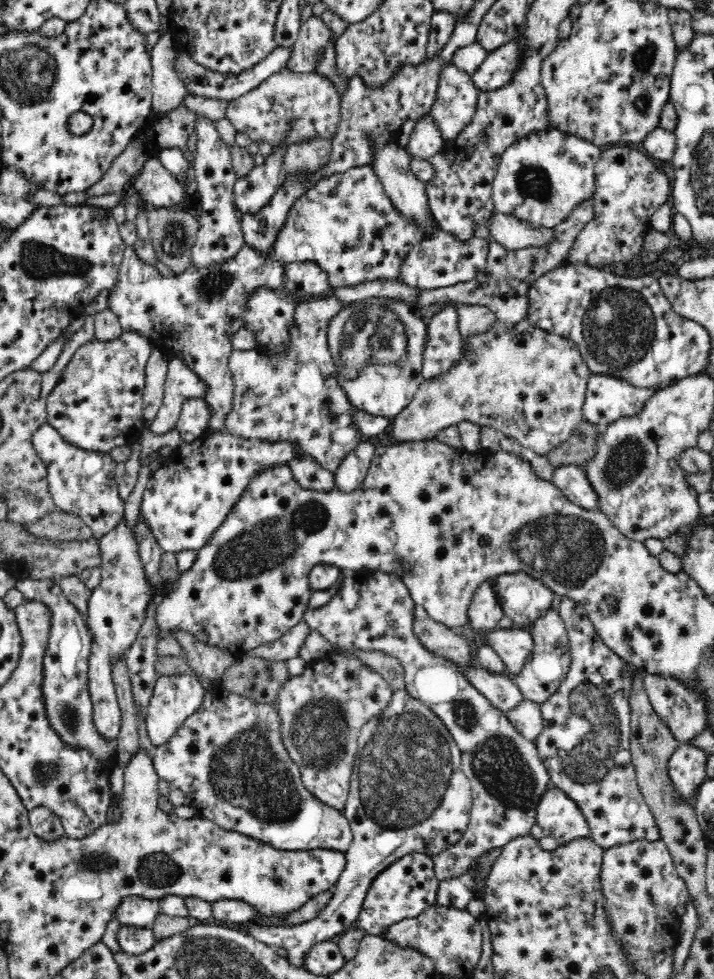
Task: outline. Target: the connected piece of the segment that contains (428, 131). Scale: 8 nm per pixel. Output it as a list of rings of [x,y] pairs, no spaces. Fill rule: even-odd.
[[[426,114],[417,119],[416,126],[410,134],[405,149],[411,158],[426,160],[444,150],[446,145],[447,143],[441,137],[440,131],[432,122],[432,117]]]

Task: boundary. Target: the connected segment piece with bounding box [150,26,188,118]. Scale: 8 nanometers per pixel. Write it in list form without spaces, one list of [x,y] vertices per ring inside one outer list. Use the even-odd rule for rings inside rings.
[[[161,26],[158,42],[150,52],[153,72],[153,100],[151,110],[159,118],[176,110],[188,96],[184,85],[173,69],[173,60],[177,50],[171,32]]]

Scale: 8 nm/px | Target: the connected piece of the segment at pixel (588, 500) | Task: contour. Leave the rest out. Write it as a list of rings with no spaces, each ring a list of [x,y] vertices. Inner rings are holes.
[[[564,463],[553,468],[551,483],[557,486],[568,500],[584,508],[598,509],[597,497],[581,466]]]

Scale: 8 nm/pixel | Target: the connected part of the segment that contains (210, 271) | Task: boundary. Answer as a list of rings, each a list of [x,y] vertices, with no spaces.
[[[244,244],[244,248],[234,258],[210,263],[198,268],[194,263],[175,276],[162,276],[155,264],[145,263],[130,246],[124,252],[124,260],[110,293],[108,293],[108,309],[118,316],[123,332],[137,333],[144,336],[152,346],[158,347],[170,359],[178,359],[191,372],[210,385],[204,397],[186,397],[181,406],[181,413],[174,430],[183,442],[189,443],[202,435],[207,429],[224,430],[226,413],[231,409],[233,399],[233,376],[230,369],[230,358],[234,353],[234,334],[245,328],[245,312],[249,310],[249,301],[259,291],[283,292],[283,263],[272,258],[263,258],[253,247]]]

